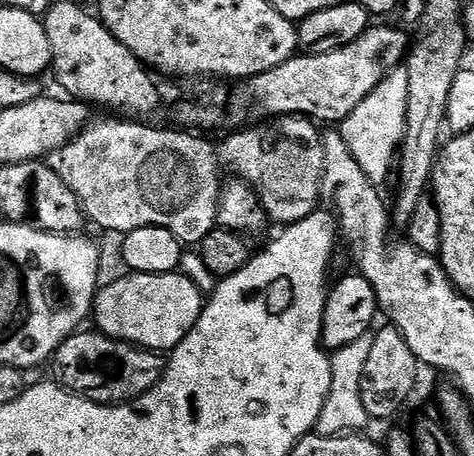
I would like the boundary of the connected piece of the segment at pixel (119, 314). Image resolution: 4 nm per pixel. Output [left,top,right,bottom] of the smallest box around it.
[94,271,206,351]

